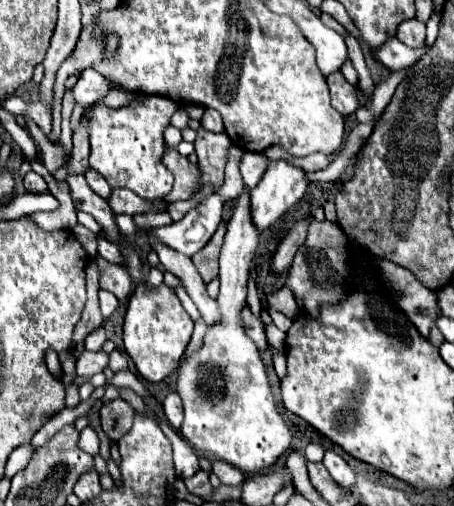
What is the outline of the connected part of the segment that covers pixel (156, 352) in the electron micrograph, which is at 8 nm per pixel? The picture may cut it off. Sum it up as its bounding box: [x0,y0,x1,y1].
[124,284,194,382]

